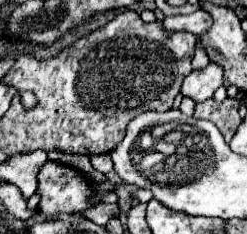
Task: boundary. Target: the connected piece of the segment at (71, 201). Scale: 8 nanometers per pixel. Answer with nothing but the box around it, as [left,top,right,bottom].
[38,161,94,215]

